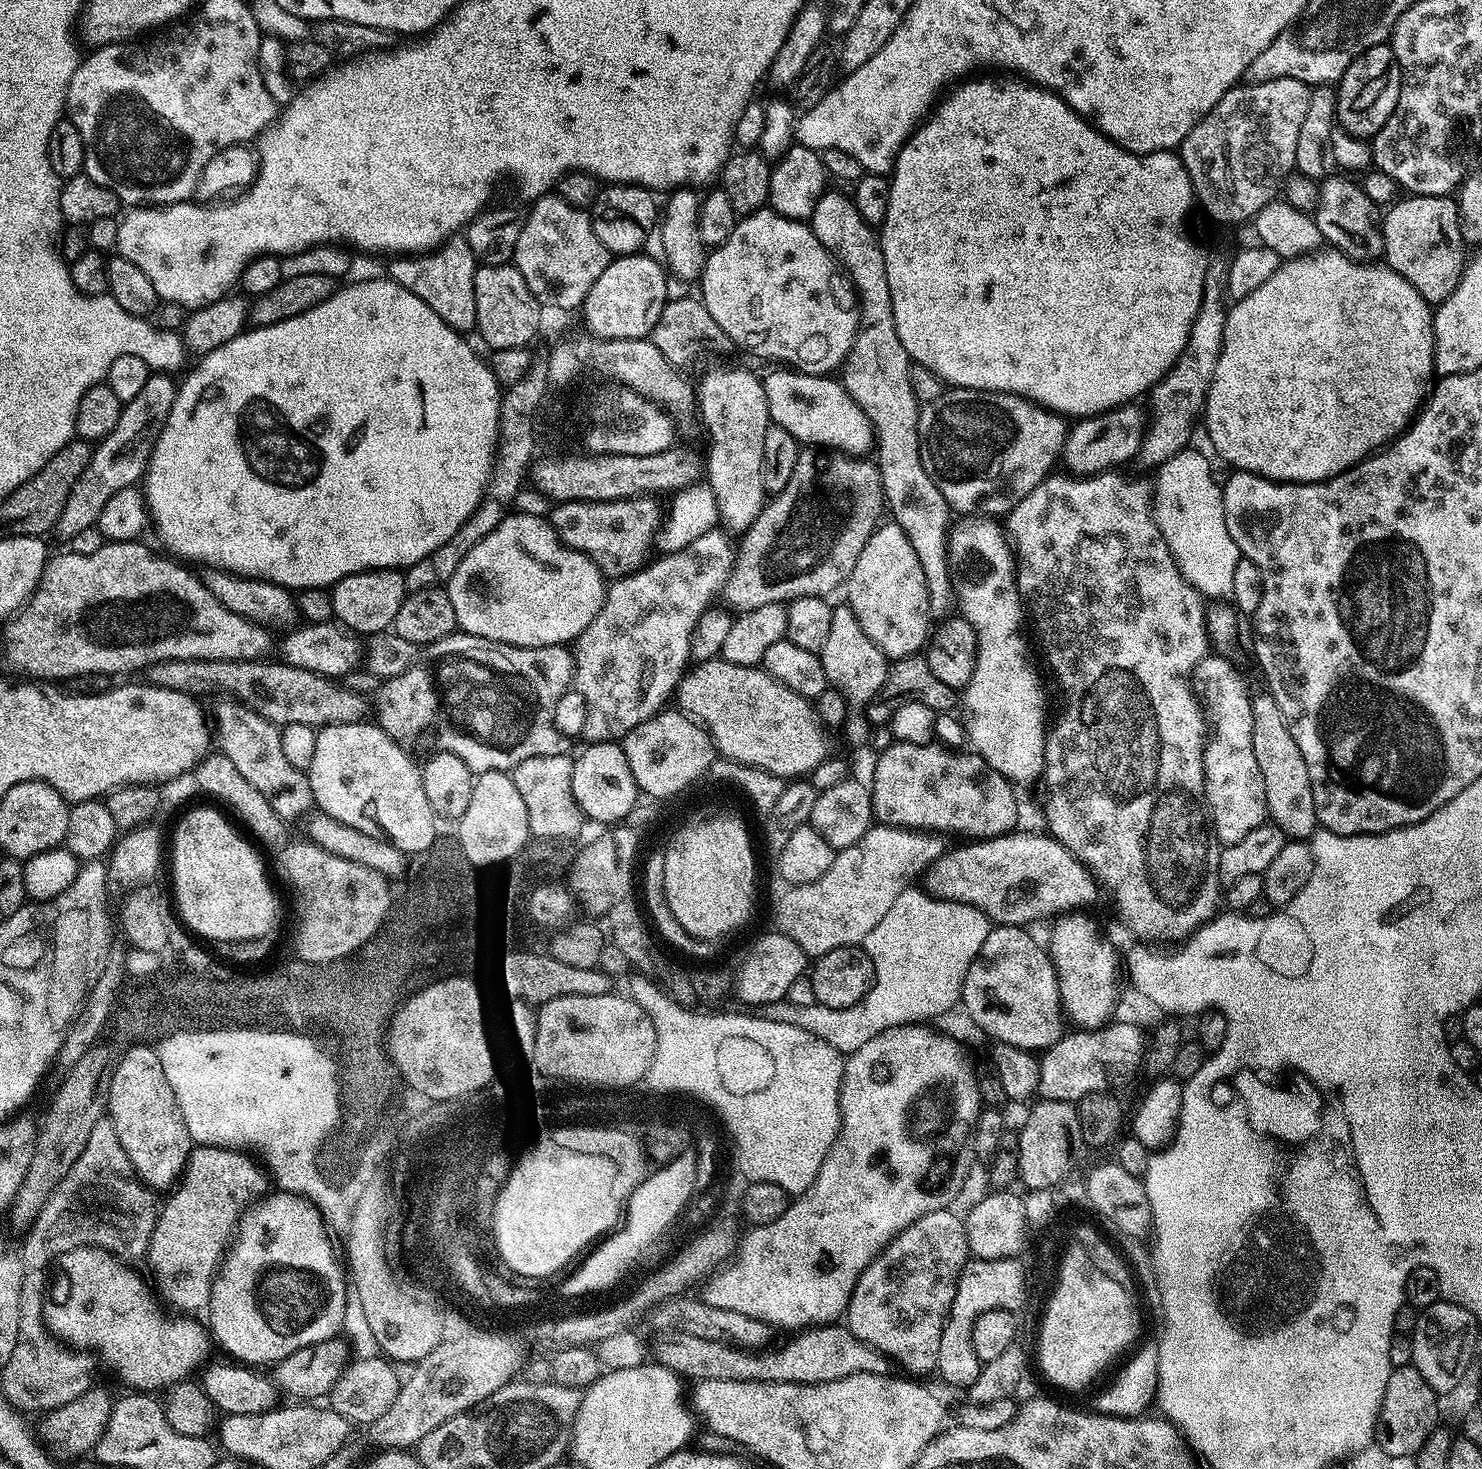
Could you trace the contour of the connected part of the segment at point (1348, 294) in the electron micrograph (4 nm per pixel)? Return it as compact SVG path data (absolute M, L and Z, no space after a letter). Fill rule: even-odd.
M1318 250L1306 257L1297 257L1295 260L1283 261L1277 272L1272 274L1262 286L1259 286L1258 290L1254 290L1246 298L1235 301L1227 309L1227 316L1224 319L1225 336L1222 338L1221 353L1218 355L1218 362L1214 369L1213 381L1210 382L1207 400L1205 400L1202 407L1202 419L1204 418L1204 424L1208 427L1208 440L1212 443L1213 450L1226 463L1233 464L1231 466L1233 469L1241 472L1253 472L1259 476L1265 476L1267 480L1278 480L1294 484L1317 484L1320 480L1328 480L1332 476L1342 474L1347 468L1352 468L1355 464L1360 463L1360 461L1367 460L1369 456L1373 455L1374 450L1383 449L1385 446L1391 444L1412 423L1418 409L1426 399L1426 389L1430 384L1428 375L1431 377L1434 372L1432 367L1432 355L1434 354L1434 330L1432 329L1433 309L1424 301L1422 294L1418 294L1418 290L1414 290L1414 286L1410 286L1410 282L1406 282L1406 278L1399 276L1394 269L1383 266L1378 262L1356 263L1350 257L1346 257L1343 253L1335 250L1324 251Z

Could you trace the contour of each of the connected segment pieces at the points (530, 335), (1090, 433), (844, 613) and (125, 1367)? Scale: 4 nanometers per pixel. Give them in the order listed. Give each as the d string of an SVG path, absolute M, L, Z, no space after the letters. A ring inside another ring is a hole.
M480 264L474 274L475 331L489 344L489 349L528 348L539 333L541 304L530 294L526 278L512 264Z
M1129 402L1108 412L1096 416L1085 416L1071 425L1068 443L1063 455L1068 456L1069 473L1077 476L1096 476L1100 472L1119 469L1127 460L1135 461L1140 454L1146 431L1146 414L1139 408L1139 403Z
M847 606L833 607L830 618L830 635L826 638L826 646L820 651L822 670L826 670L829 685L848 699L849 705L871 705L879 696L882 686L888 677L890 661L870 638L866 638L866 630L858 622L854 610Z
M104 1246L99 1247L74 1247L69 1252L65 1253L58 1260L58 1266L64 1271L64 1276L68 1279L68 1296L60 1296L57 1300L49 1299L44 1306L44 1323L48 1325L48 1329L51 1330L52 1335L60 1337L61 1340L67 1342L72 1346L88 1346L84 1344L93 1344L98 1351L104 1355L104 1360L108 1364L113 1364L117 1368L122 1379L126 1380L130 1387L129 1389L135 1390L140 1394L152 1394L157 1390L155 1388L160 1388L159 1390L167 1389L168 1385L176 1384L178 1381L191 1377L193 1375L192 1371L195 1370L196 1366L199 1364L200 1359L203 1358L204 1354L208 1350L208 1344L210 1345L210 1336L206 1331L205 1325L200 1324L199 1319L196 1318L180 1318L178 1320L167 1320L162 1313L158 1312L156 1308L157 1301L154 1297L153 1289L150 1287L149 1281L144 1280L135 1272L132 1268L127 1268L120 1260L115 1260L111 1256L109 1249Z

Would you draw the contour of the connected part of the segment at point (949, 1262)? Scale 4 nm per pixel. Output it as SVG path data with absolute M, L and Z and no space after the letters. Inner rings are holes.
M945 1210L942 1212L931 1212L922 1218L918 1218L918 1222L914 1222L906 1230L899 1232L885 1248L879 1252L875 1260L870 1262L870 1266L866 1266L866 1270L860 1274L858 1282L852 1291L852 1297L848 1303L848 1310L846 1313L846 1327L862 1342L866 1342L870 1346L874 1346L878 1351L883 1352L891 1361L898 1360L908 1371L907 1373L916 1374L912 1372L932 1372L938 1362L938 1346L942 1343L942 1330L944 1329L944 1322L948 1318L948 1311L954 1302L954 1294L956 1293L956 1283L960 1277L960 1272L964 1268L964 1263L970 1259L968 1251L968 1239L966 1238L966 1230L964 1229L964 1221L958 1215L955 1216L952 1210Z

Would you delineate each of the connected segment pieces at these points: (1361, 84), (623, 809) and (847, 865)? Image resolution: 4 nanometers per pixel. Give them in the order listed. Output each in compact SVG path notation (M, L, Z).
M1387 43L1366 50L1344 72L1338 82L1336 94L1336 119L1343 131L1351 136L1371 138L1382 126L1386 118L1394 114L1394 106L1400 97L1400 67L1394 58L1394 50Z
M592 742L572 762L572 789L576 805L581 813L604 826L624 822L636 804L638 789L634 774L630 774L630 762L626 762L623 747L616 742Z
M877 823L854 846L837 851L830 870L809 884L794 884L776 904L775 927L794 938L809 957L819 958L830 950L863 945L864 939L882 922L898 894L913 887L929 866L946 851L941 833L914 828L896 828Z

